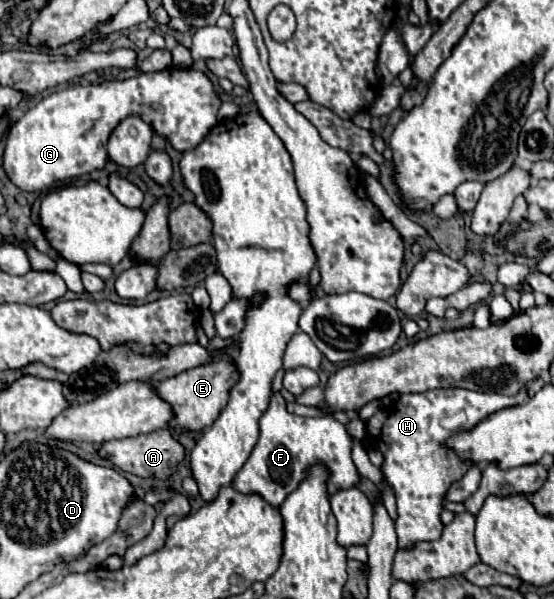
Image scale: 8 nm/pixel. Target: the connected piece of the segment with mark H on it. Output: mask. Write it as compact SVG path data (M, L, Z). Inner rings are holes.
M441 388L427 390L421 394L403 394L393 406L379 408L367 420L367 438L375 450L383 454L385 464L381 466L387 482L393 486L397 498L397 520L395 530L399 538L399 550L409 550L417 542L433 542L443 532L441 512L449 486L457 482L473 464L461 460L453 448L447 448L445 440L451 436L439 422L445 414L455 414L463 410L467 422L463 430L471 430L481 420L497 410L523 404L527 392L521 390L513 398L497 398L495 394L471 392L463 388Z

